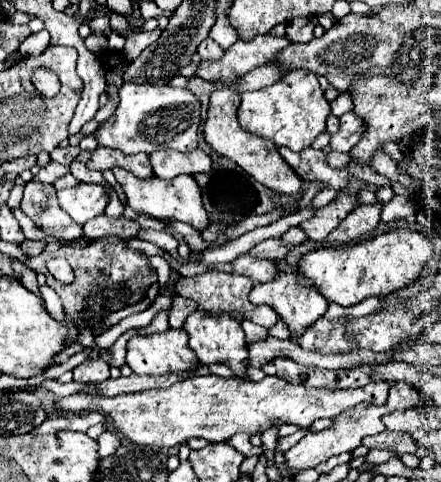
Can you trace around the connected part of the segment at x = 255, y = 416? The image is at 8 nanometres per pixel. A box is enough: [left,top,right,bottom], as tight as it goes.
[58,375,390,449]

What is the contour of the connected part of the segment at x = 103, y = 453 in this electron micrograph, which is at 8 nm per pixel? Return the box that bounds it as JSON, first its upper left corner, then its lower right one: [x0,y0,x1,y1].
[98,431,122,457]

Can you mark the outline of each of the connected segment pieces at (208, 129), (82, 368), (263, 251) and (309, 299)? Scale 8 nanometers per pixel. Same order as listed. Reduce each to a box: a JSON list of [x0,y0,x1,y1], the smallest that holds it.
[[204,89,300,195],[74,357,110,383],[248,239,292,261],[250,273,328,341]]

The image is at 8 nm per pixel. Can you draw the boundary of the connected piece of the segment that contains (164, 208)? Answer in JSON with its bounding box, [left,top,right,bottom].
[114,169,210,231]

